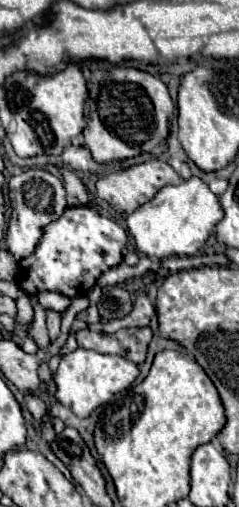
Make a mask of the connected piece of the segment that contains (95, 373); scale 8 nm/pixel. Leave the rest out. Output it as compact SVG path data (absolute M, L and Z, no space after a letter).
M76 349L60 361L56 373L56 399L66 405L76 417L88 417L96 407L110 403L119 392L129 389L138 377L138 365L120 355L102 355L88 349Z

